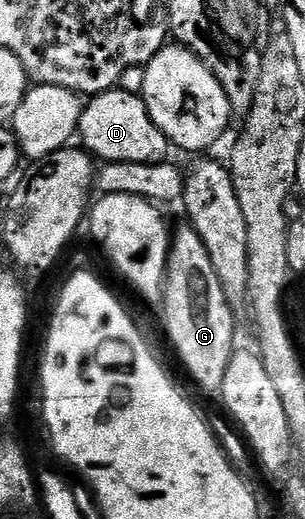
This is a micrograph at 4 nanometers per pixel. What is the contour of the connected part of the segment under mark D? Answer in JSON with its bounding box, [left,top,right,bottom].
[78,90,170,164]

